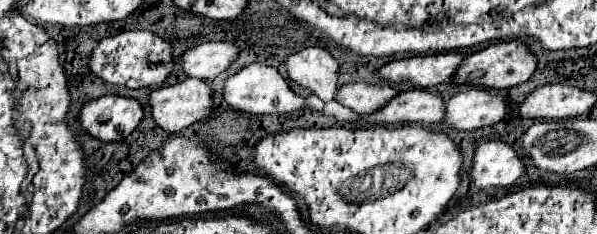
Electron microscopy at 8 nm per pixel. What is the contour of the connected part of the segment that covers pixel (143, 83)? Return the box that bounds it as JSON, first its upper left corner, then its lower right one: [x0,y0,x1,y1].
[89,30,173,88]

